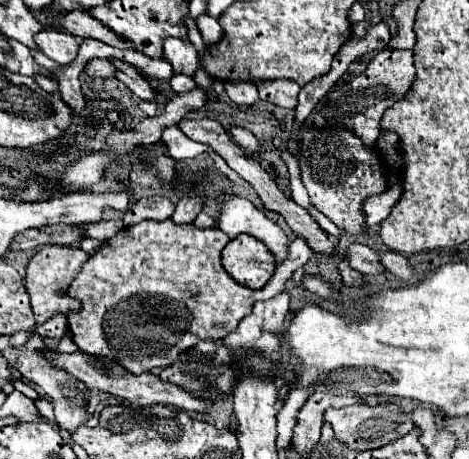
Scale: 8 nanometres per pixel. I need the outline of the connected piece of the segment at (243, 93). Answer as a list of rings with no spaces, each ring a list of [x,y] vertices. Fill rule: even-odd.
[[[238,80],[238,82],[212,82],[212,88],[216,90],[216,94],[222,94],[224,88],[226,88],[226,94],[230,96],[230,100],[234,104],[250,104],[256,103],[258,100],[258,90],[252,82],[246,82],[246,80]]]

